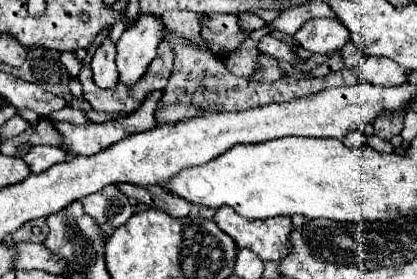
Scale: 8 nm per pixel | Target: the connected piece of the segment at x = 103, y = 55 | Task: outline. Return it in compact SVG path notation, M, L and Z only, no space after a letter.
M110 37L102 41L102 45L96 49L92 57L92 71L94 71L94 83L102 89L110 89L118 83L118 69L116 69L116 45Z

